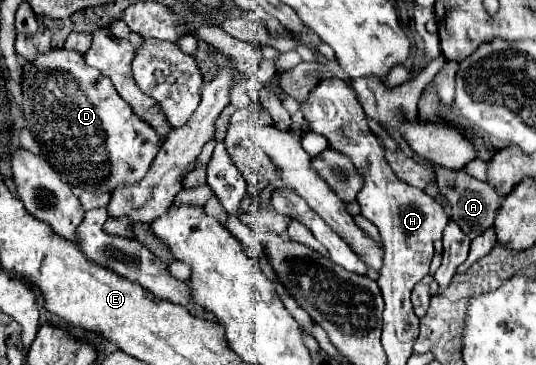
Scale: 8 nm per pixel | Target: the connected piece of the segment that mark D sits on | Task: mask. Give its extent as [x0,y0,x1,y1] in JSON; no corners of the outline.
[20,46,162,194]

